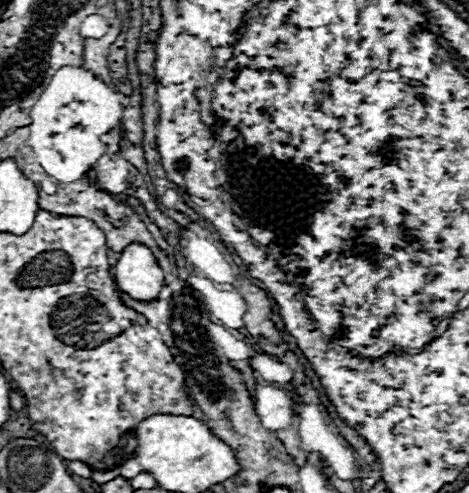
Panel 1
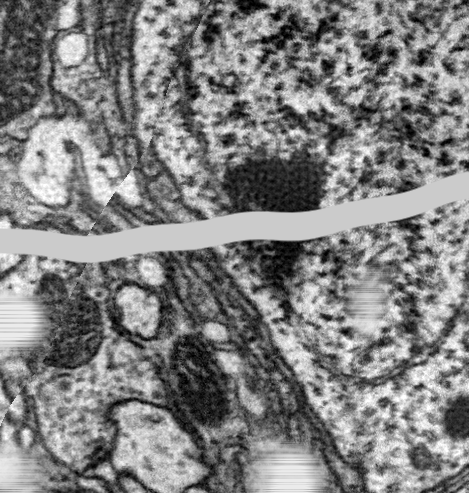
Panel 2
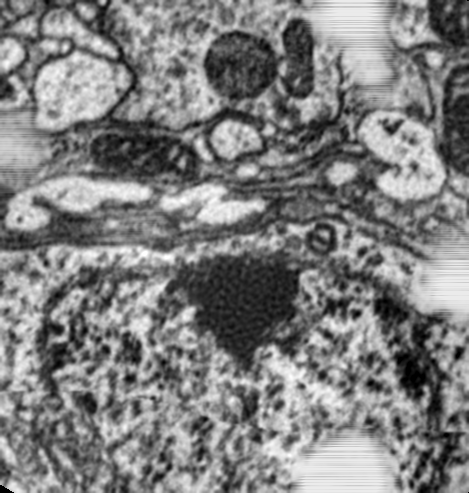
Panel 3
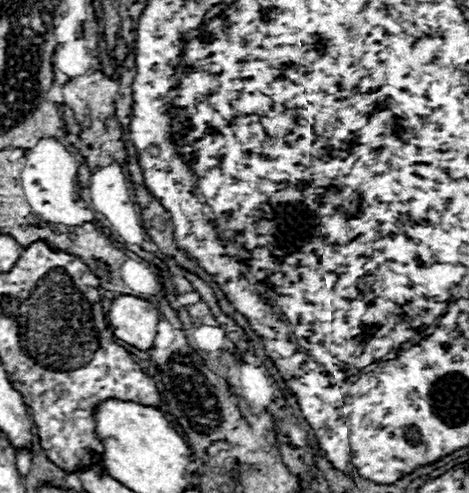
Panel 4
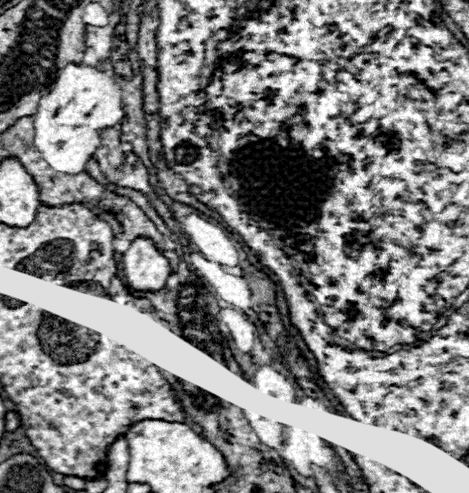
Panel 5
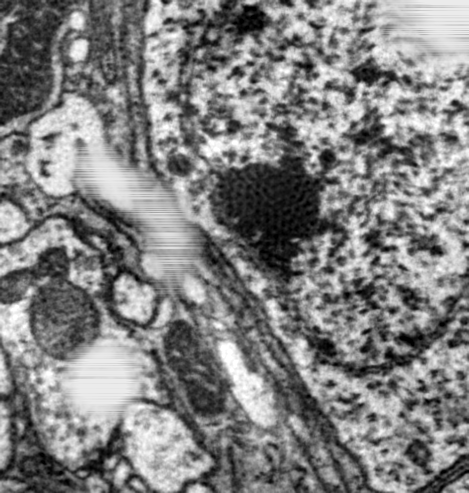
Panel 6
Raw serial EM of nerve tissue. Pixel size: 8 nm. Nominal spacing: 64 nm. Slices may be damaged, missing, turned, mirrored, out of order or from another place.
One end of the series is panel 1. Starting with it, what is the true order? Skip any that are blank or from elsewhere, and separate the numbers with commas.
1, 5, 3, 6, 2, 4

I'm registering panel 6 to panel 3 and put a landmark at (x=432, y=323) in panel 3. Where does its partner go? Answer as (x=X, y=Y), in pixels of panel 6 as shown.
(x=198, y=27)

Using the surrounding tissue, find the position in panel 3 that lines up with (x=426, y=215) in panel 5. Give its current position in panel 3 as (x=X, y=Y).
(x=174, y=421)

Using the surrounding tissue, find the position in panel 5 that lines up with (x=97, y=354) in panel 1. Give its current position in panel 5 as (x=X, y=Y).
(x=91, y=366)

